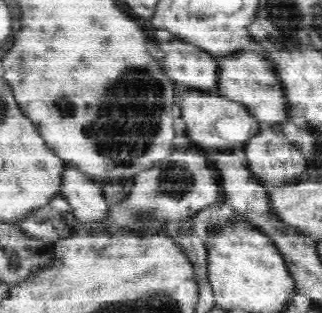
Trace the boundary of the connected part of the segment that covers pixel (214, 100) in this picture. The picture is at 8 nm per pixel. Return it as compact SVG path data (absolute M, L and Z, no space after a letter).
M216 91L183 95L183 120L189 127L189 136L197 145L207 149L213 147L219 153L233 153L237 149L237 143L241 145L247 139L251 140L263 128L259 118L249 112L241 102L227 99Z

